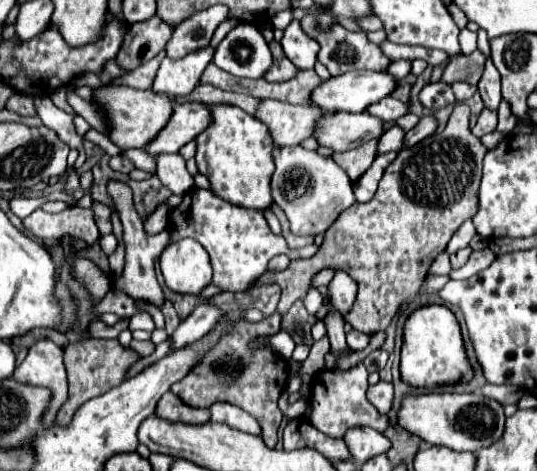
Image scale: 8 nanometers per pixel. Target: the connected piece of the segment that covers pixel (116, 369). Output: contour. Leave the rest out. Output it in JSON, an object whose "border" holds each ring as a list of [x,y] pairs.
{"border":[[[91,338],[91,340],[85,340],[85,342],[69,344],[65,348],[65,368],[67,368],[67,376],[69,376],[69,400],[57,412],[59,424],[69,424],[71,416],[75,414],[75,410],[83,402],[95,398],[95,396],[115,388],[119,382],[123,382],[127,368],[135,360],[137,360],[137,354],[133,350],[123,348],[117,340],[97,340],[97,338]]]}

